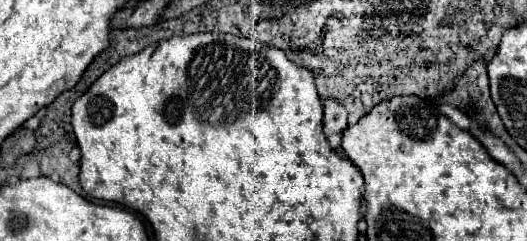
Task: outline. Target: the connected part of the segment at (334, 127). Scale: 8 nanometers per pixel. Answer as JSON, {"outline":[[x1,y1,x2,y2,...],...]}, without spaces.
{"outline":[[323,99,323,125,325,125,325,135,331,133,341,133,347,127,347,111,341,103,335,103,333,99]]}

